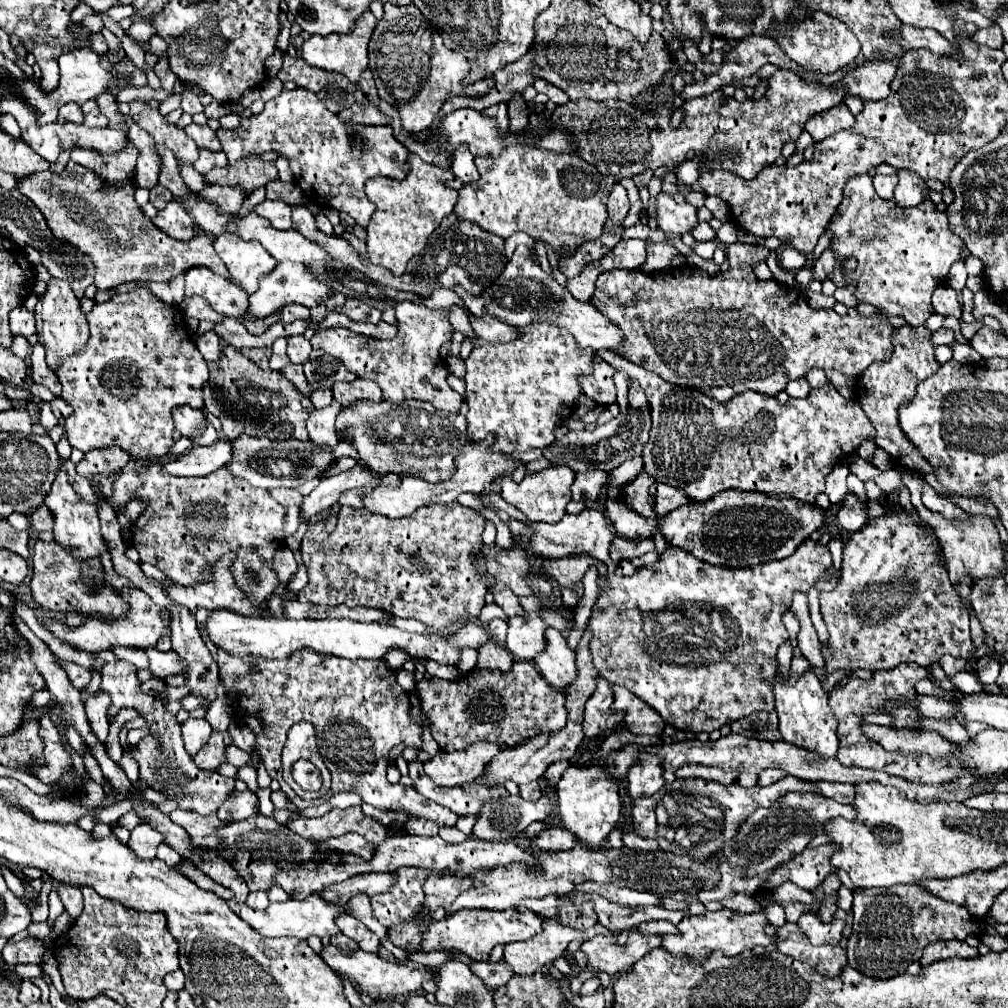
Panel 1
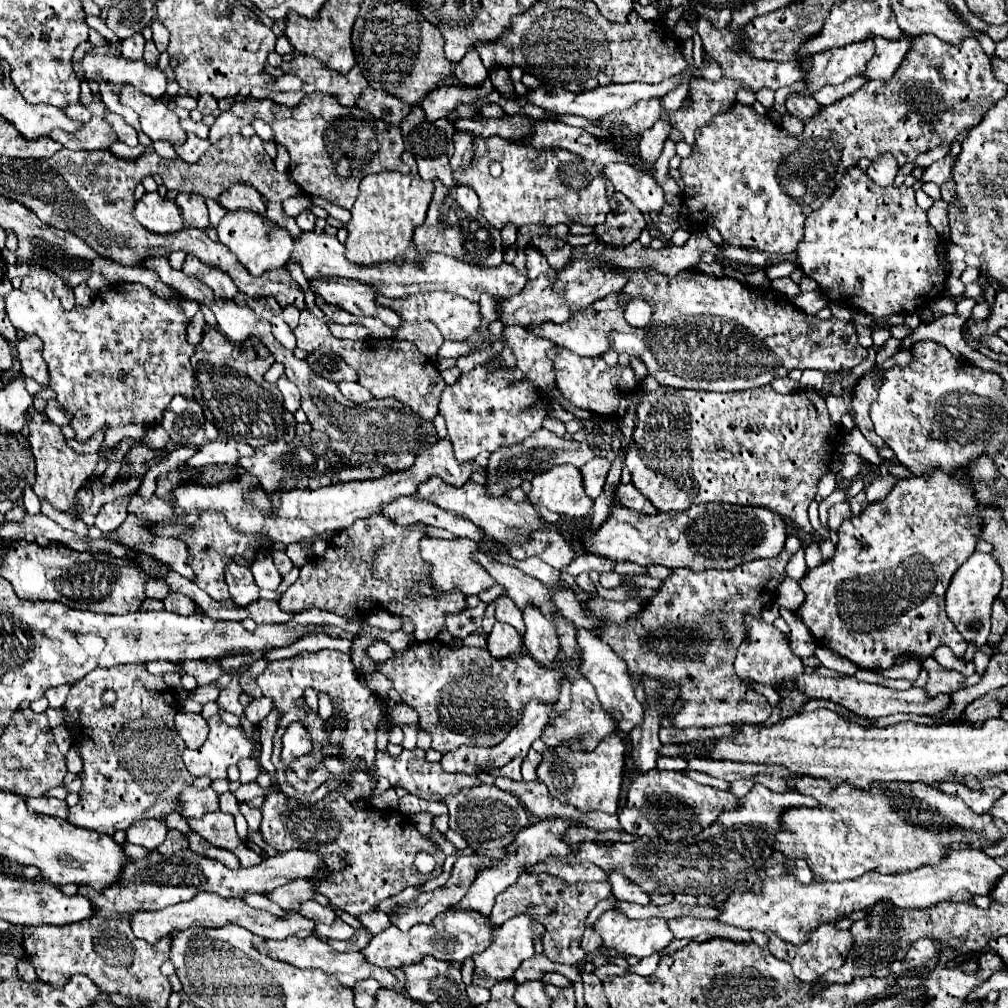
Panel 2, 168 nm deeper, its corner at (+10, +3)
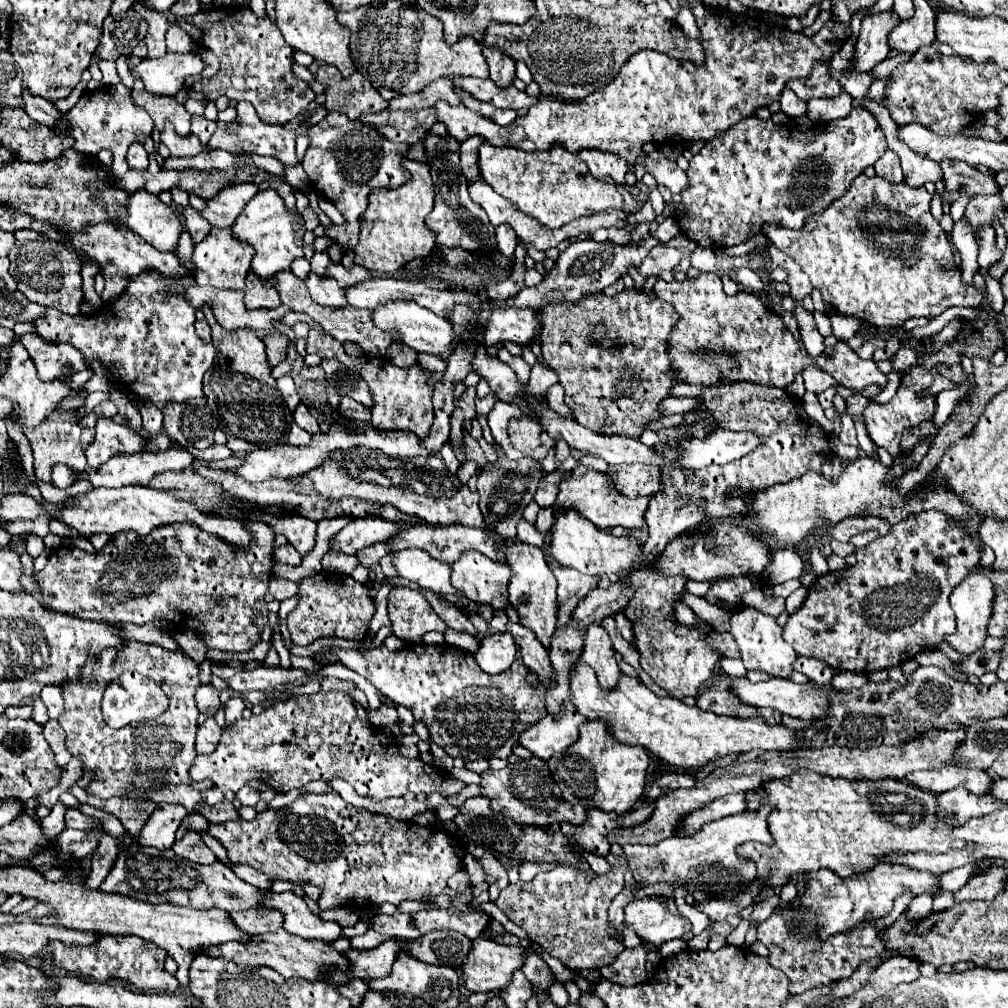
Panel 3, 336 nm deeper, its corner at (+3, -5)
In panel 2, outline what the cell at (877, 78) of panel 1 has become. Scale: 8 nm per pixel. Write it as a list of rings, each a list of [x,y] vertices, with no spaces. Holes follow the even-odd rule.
[[[906,36],[904,42],[884,42],[884,38],[874,38],[874,56],[868,60],[864,78],[866,80],[880,80],[888,82],[896,68],[900,66],[904,54],[908,52],[910,38]]]

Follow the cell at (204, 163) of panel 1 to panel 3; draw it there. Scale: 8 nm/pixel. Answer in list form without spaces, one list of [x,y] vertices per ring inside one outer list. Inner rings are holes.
[[[169,124],[161,132],[161,142],[171,150],[171,156],[195,156],[205,150],[205,146],[195,138],[195,134],[189,136],[179,136]]]

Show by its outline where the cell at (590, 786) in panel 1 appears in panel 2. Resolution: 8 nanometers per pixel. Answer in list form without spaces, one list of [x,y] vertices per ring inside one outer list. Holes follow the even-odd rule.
[[[616,734],[606,736],[592,752],[572,752],[568,746],[556,746],[552,752],[542,752],[544,762],[538,766],[536,774],[556,800],[572,804],[582,814],[588,814],[592,810],[616,814],[622,784],[624,750],[626,744]]]

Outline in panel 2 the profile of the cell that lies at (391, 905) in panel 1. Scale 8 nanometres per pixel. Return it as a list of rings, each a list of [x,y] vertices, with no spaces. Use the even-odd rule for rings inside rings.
[[[274,792],[266,796],[266,802],[262,804],[262,814],[262,838],[278,852],[302,846],[306,850],[320,850],[322,854],[350,854],[350,864],[346,866],[346,870],[340,874],[330,874],[328,878],[320,878],[318,890],[320,894],[328,896],[332,904],[352,916],[368,914],[376,910],[380,900],[386,900],[406,890],[408,886],[418,888],[442,872],[442,850],[436,848],[432,840],[426,840],[406,814],[378,810],[370,806],[364,810],[356,810],[340,792],[328,792],[326,798],[316,804],[302,804],[296,798],[288,798],[284,792]],[[418,852],[430,852],[436,858],[436,868],[430,874],[422,874],[414,866],[414,858]]]

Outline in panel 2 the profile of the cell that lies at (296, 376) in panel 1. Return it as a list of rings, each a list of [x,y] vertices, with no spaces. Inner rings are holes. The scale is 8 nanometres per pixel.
[[[284,374],[284,376],[278,378],[276,386],[278,386],[278,390],[280,390],[282,396],[284,396],[284,406],[286,406],[290,412],[296,412],[296,410],[300,408],[300,394],[298,394],[296,384],[290,382],[288,376]]]

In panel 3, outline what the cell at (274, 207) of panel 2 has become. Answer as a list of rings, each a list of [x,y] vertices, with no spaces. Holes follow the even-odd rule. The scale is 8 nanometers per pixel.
[[[302,257],[293,261],[293,264],[291,264],[291,272],[293,272],[298,278],[301,278],[301,280],[306,280],[311,272],[309,260]]]

